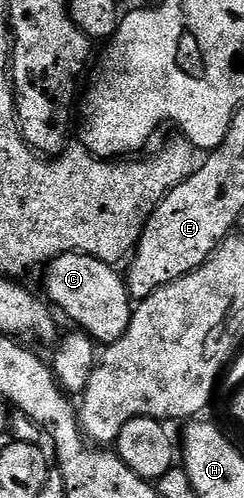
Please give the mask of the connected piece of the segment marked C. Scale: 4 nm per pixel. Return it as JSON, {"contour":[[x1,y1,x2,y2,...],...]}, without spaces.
{"contour":[[65,252,45,265,47,301,99,345,114,344,130,325,132,301,123,273,83,252]]}

